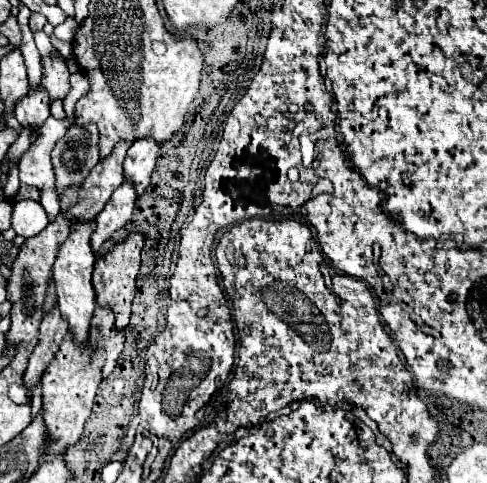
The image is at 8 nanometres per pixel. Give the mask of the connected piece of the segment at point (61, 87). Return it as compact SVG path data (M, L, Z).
M42 58L44 64L44 78L42 78L42 88L48 92L50 102L54 100L64 100L70 92L70 82L68 82L68 66L62 58Z

